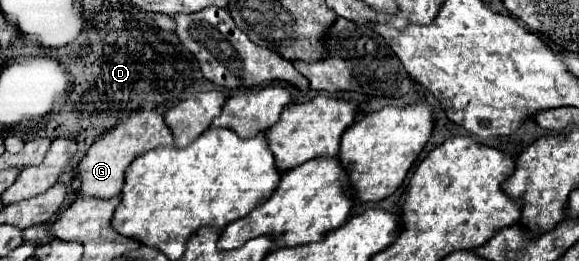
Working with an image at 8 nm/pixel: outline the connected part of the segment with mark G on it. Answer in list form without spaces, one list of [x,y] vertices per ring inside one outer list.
[[[135,111],[129,115],[129,119],[111,131],[107,131],[101,139],[97,139],[85,157],[75,167],[75,177],[81,181],[79,195],[81,197],[97,197],[97,199],[111,199],[117,197],[123,187],[123,175],[125,169],[131,165],[131,161],[151,149],[157,147],[171,147],[173,145],[173,133],[163,121],[163,115],[157,111]]]

